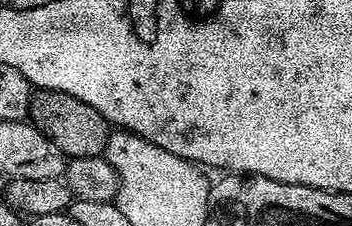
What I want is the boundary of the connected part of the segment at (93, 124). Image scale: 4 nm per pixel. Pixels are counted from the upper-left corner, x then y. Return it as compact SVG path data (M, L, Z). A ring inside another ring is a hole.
M34 89L29 95L27 118L66 159L83 156L95 158L105 153L105 145L111 133L111 123L102 114L95 112L91 104L83 104L83 100L67 96L67 92Z

